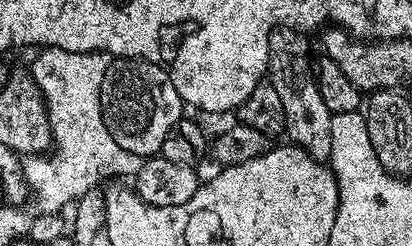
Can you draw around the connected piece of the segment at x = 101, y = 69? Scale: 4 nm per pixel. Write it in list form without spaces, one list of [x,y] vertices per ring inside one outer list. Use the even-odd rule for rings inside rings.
[[[47,47],[35,61],[33,76],[35,84],[39,86],[43,100],[47,102],[47,114],[51,120],[51,136],[53,138],[53,152],[50,155],[31,155],[22,162],[23,177],[30,192],[36,193],[43,201],[68,201],[74,203],[81,195],[92,192],[99,181],[99,177],[115,177],[122,169],[139,170],[144,158],[133,155],[133,151],[125,151],[113,135],[109,135],[109,127],[105,127],[105,119],[101,111],[101,83],[105,79],[105,71],[109,64],[104,54],[74,53],[54,47]]]

